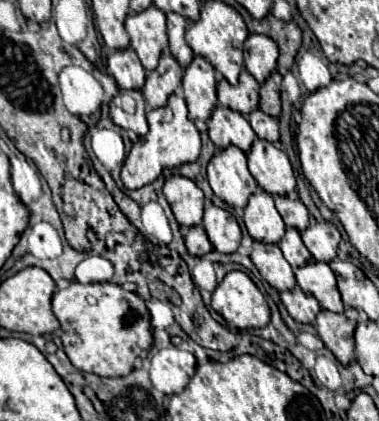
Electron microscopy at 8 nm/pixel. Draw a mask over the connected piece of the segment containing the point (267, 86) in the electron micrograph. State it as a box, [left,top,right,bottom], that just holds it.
[260,71,282,117]

